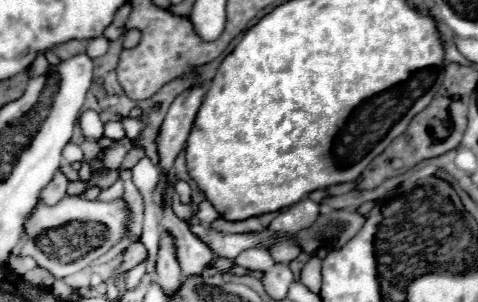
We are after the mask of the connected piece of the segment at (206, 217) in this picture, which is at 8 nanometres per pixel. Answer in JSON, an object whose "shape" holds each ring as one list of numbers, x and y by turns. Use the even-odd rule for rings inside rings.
{"shape":[[204,200,204,202,198,206,198,214,196,214,196,216,200,218,202,224,210,224,210,222,214,222,214,220,218,218,218,212,214,210,214,206,212,206,208,200]]}

